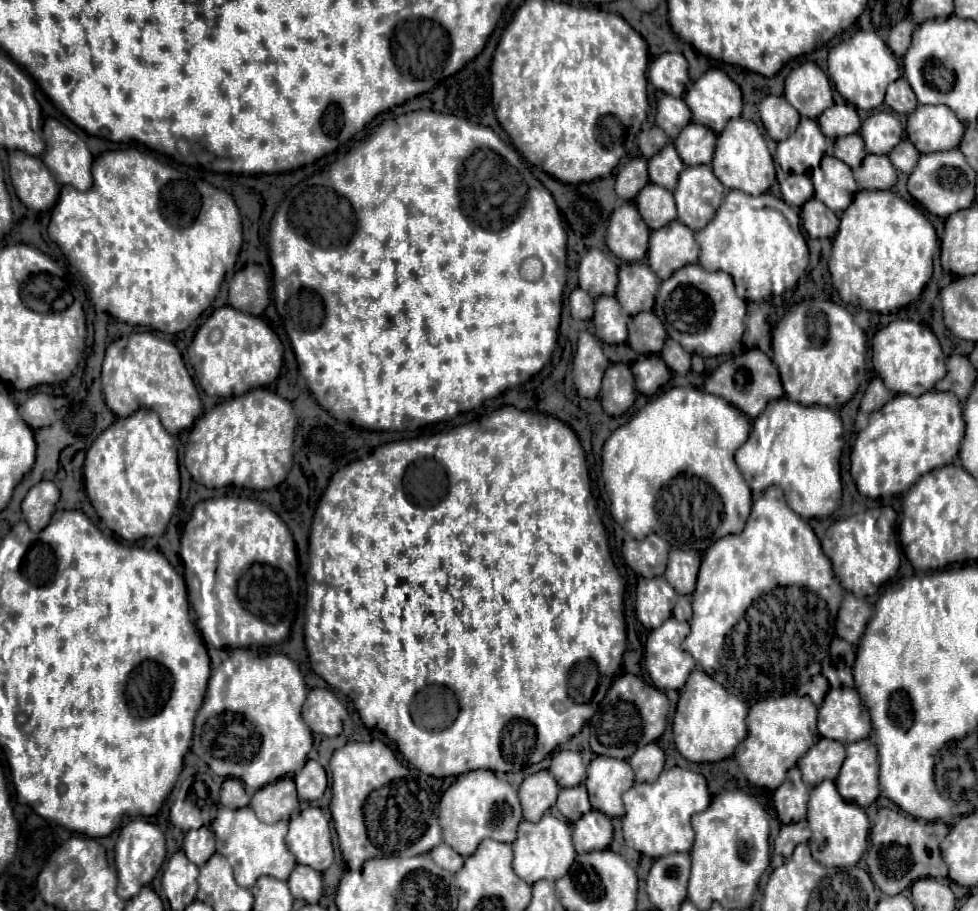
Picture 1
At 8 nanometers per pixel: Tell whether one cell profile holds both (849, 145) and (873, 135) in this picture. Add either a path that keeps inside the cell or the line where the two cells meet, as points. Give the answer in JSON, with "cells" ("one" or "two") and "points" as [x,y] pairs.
{"cells":"two","points":[[859,132],[862,135],[862,138],[864,139],[866,150],[869,153]]}

